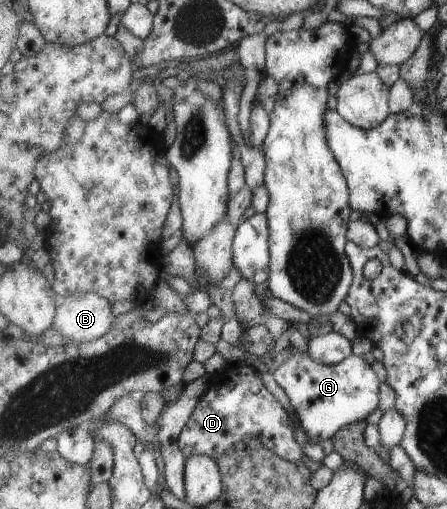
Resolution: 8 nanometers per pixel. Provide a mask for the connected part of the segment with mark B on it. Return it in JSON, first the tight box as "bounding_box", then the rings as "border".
{"bounding_box":[56,293,116,343],"border":[[[76,293],[72,296],[59,301],[59,312],[56,313],[56,331],[64,333],[64,337],[72,339],[72,342],[85,343],[95,341],[107,335],[112,329],[116,315],[112,311],[112,301],[102,297],[100,293]]]}

